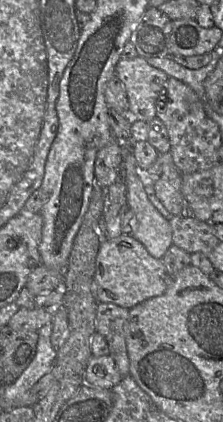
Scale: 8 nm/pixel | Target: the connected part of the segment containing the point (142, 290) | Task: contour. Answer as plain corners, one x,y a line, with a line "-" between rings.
120,234
112,240
103,239
96,257
94,274
94,296
98,302
112,303
130,310
150,298
164,294
168,283
169,275
162,260
152,257
144,245
131,234

